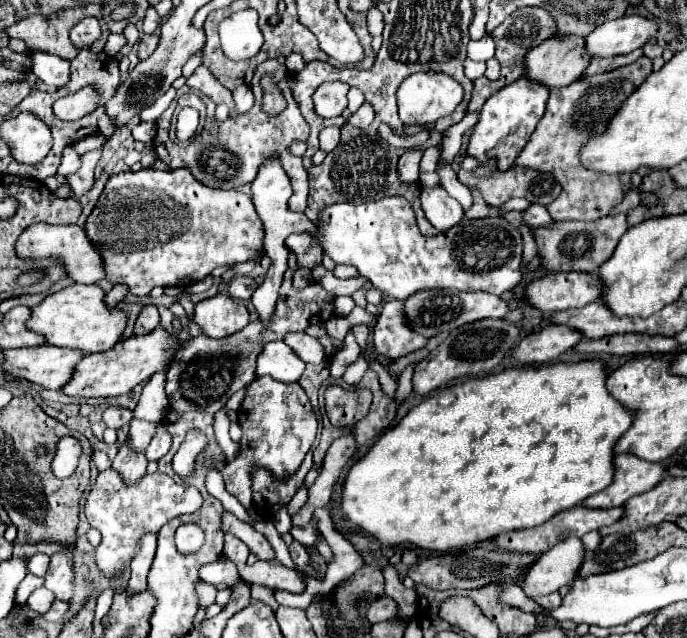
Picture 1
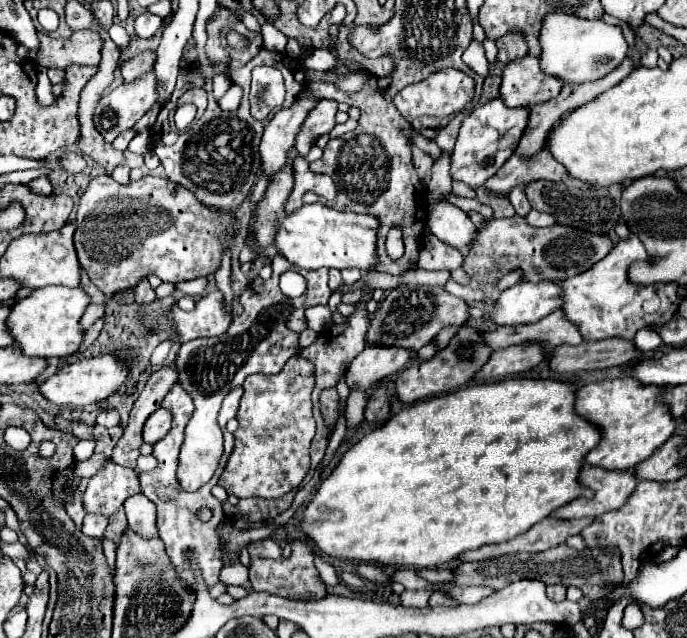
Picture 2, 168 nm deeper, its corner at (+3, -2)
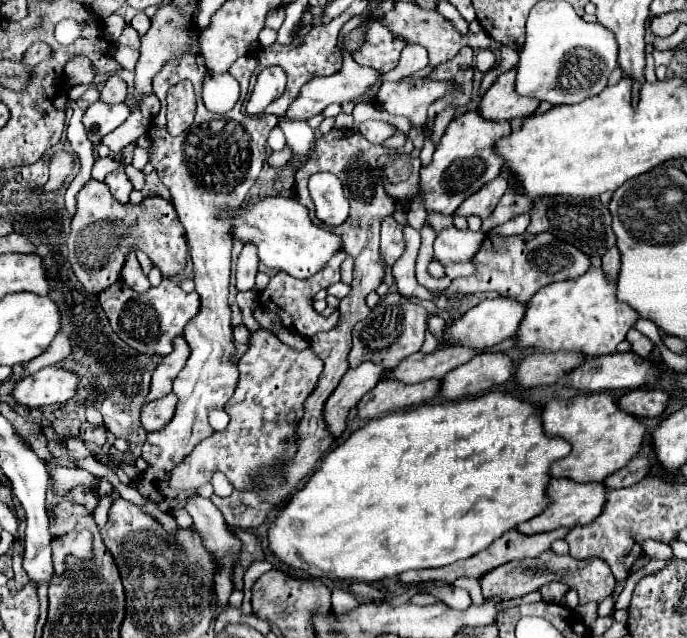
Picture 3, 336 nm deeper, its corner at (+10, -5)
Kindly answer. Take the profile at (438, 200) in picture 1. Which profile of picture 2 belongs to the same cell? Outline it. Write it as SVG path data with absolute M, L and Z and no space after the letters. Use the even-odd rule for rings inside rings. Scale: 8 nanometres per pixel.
M438 202L430 206L428 228L436 238L454 248L468 248L476 234L476 226L468 214L450 202Z

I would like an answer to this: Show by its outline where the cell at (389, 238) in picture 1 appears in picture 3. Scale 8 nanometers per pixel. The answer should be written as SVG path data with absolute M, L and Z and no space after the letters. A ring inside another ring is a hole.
M263 197L245 209L225 211L221 217L233 217L233 237L241 243L253 243L259 251L259 259L269 269L287 271L297 279L313 277L335 253L343 249L341 235L315 225L309 217L309 209L293 197Z

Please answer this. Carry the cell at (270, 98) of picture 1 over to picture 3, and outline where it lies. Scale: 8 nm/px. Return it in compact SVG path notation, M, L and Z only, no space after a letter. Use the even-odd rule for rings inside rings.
M339 15L339 17L335 17L331 23L327 23L327 25L319 25L319 27L313 27L307 35L295 37L291 45L277 45L277 43L275 43L275 45L271 45L271 47L265 47L263 51L259 51L257 55L258 65L251 76L249 91L242 106L242 113L246 114L245 106L248 97L253 90L258 74L266 66L281 65L281 69L287 73L287 91L285 91L285 95L279 97L277 101L273 101L273 103L265 109L266 114L275 115L281 115L281 113L285 111L285 107L289 107L289 101L293 101L293 97L297 95L297 89L301 89L301 85L305 85L307 79L337 73L337 69L341 69L341 65L343 65L343 55L341 55L341 49L337 47L337 35L339 35L341 27L343 27L347 21L349 21L349 19L345 19L343 15Z

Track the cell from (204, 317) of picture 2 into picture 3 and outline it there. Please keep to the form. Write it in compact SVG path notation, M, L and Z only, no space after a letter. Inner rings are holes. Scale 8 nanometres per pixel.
M161 279L159 287L151 287L145 295L133 293L123 281L117 281L117 285L111 285L103 293L99 293L99 303L109 317L111 329L133 349L139 353L159 353L167 355L173 351L173 339L183 335L185 325L199 313L201 299L199 295L185 293L175 285L173 279Z

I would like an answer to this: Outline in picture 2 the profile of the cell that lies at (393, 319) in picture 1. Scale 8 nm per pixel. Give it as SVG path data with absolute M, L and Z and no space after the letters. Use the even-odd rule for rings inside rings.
M366 346L364 352L348 366L346 384L350 390L368 392L382 378L400 372L410 360L410 352L404 348L382 348Z

